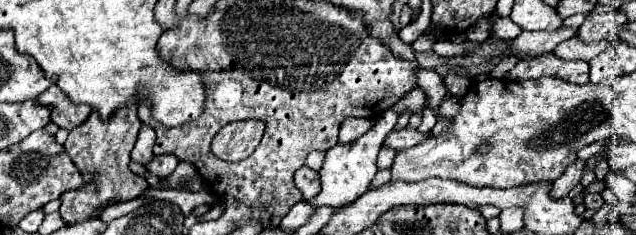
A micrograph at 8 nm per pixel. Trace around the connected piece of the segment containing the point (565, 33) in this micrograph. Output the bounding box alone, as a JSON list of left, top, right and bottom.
[511,27,579,57]

